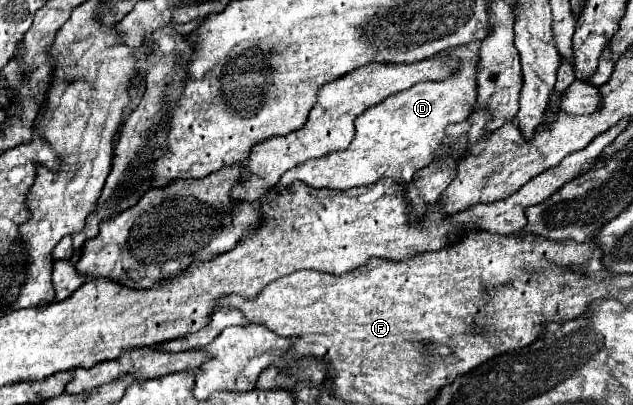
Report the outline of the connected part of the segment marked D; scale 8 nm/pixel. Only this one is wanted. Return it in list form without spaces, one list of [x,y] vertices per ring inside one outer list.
[[[466,45],[448,49],[446,55],[460,59],[454,75],[450,75],[446,81],[418,83],[412,89],[382,101],[380,105],[366,109],[356,119],[356,137],[346,151],[330,153],[320,159],[308,159],[296,165],[282,175],[278,189],[290,187],[296,179],[316,189],[350,189],[372,185],[384,177],[390,177],[396,183],[400,181],[400,185],[410,183],[414,173],[426,163],[432,163],[432,159],[442,151],[444,129],[450,123],[466,121],[476,105],[476,65],[480,59],[476,47]]]

